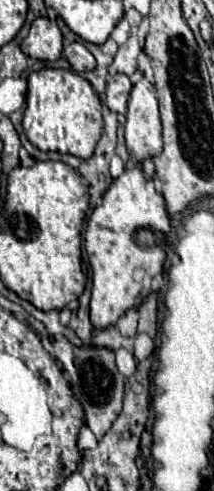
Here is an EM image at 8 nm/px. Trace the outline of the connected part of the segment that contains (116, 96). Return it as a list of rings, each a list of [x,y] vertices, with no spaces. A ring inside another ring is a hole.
[[[117,73],[111,79],[111,83],[107,85],[107,99],[105,99],[105,103],[107,103],[109,111],[125,115],[129,93],[131,93],[131,81],[129,81],[129,77]]]

